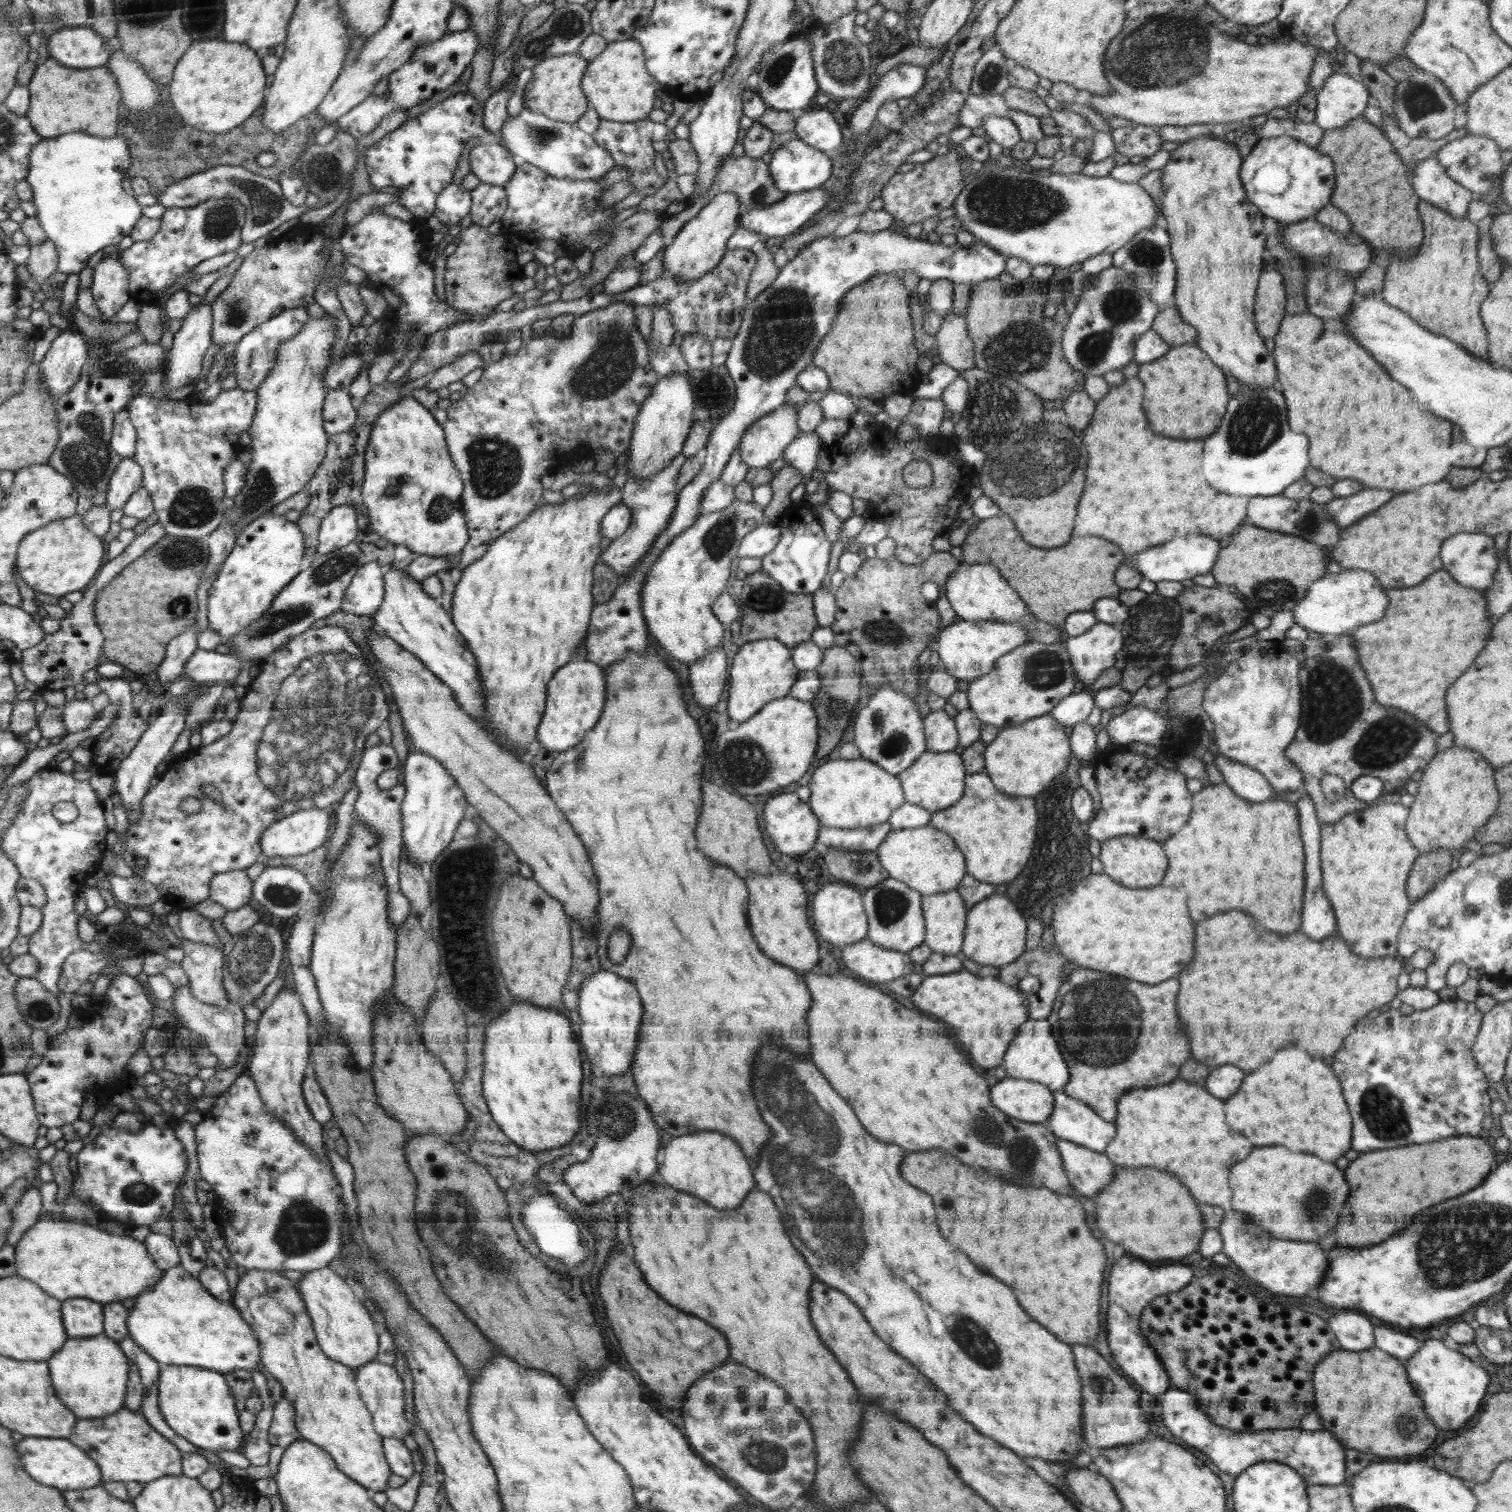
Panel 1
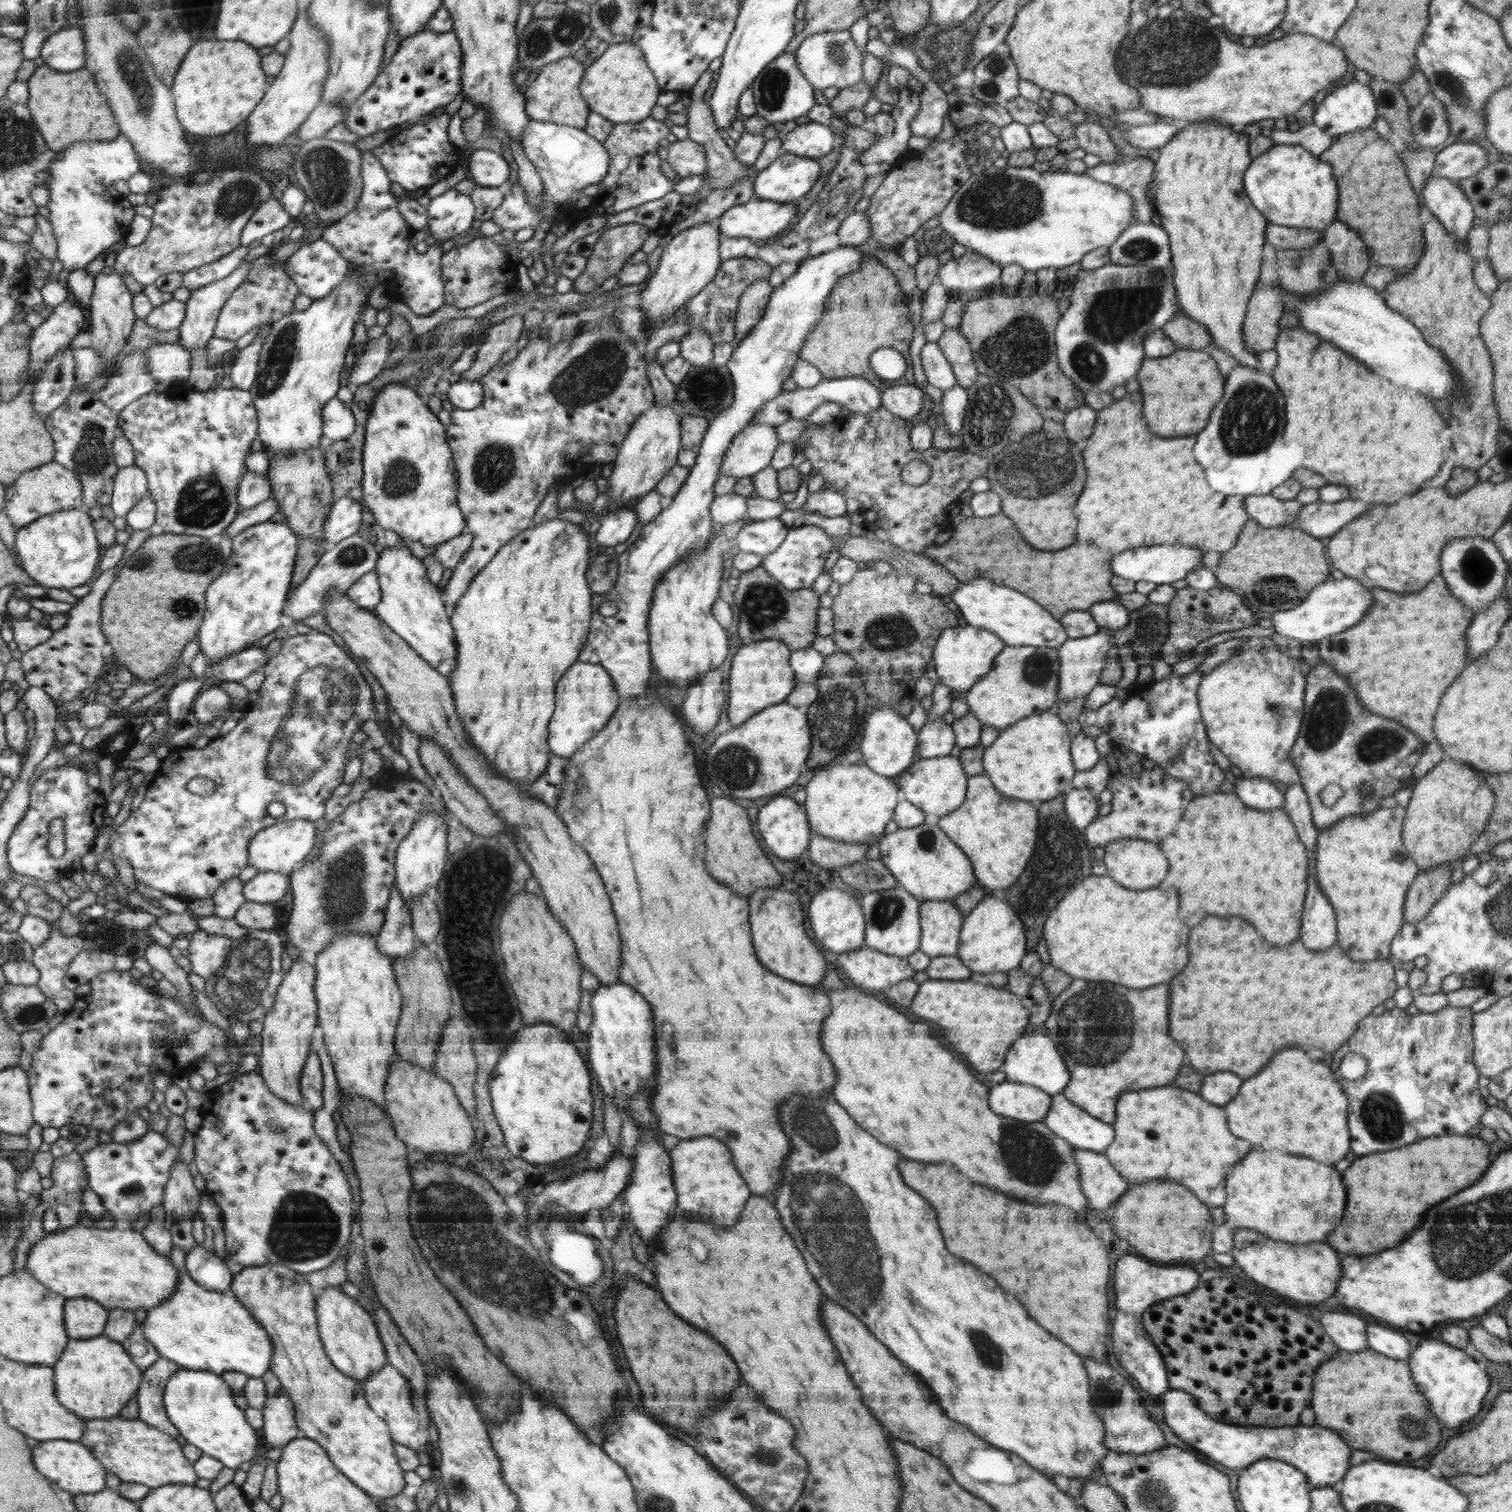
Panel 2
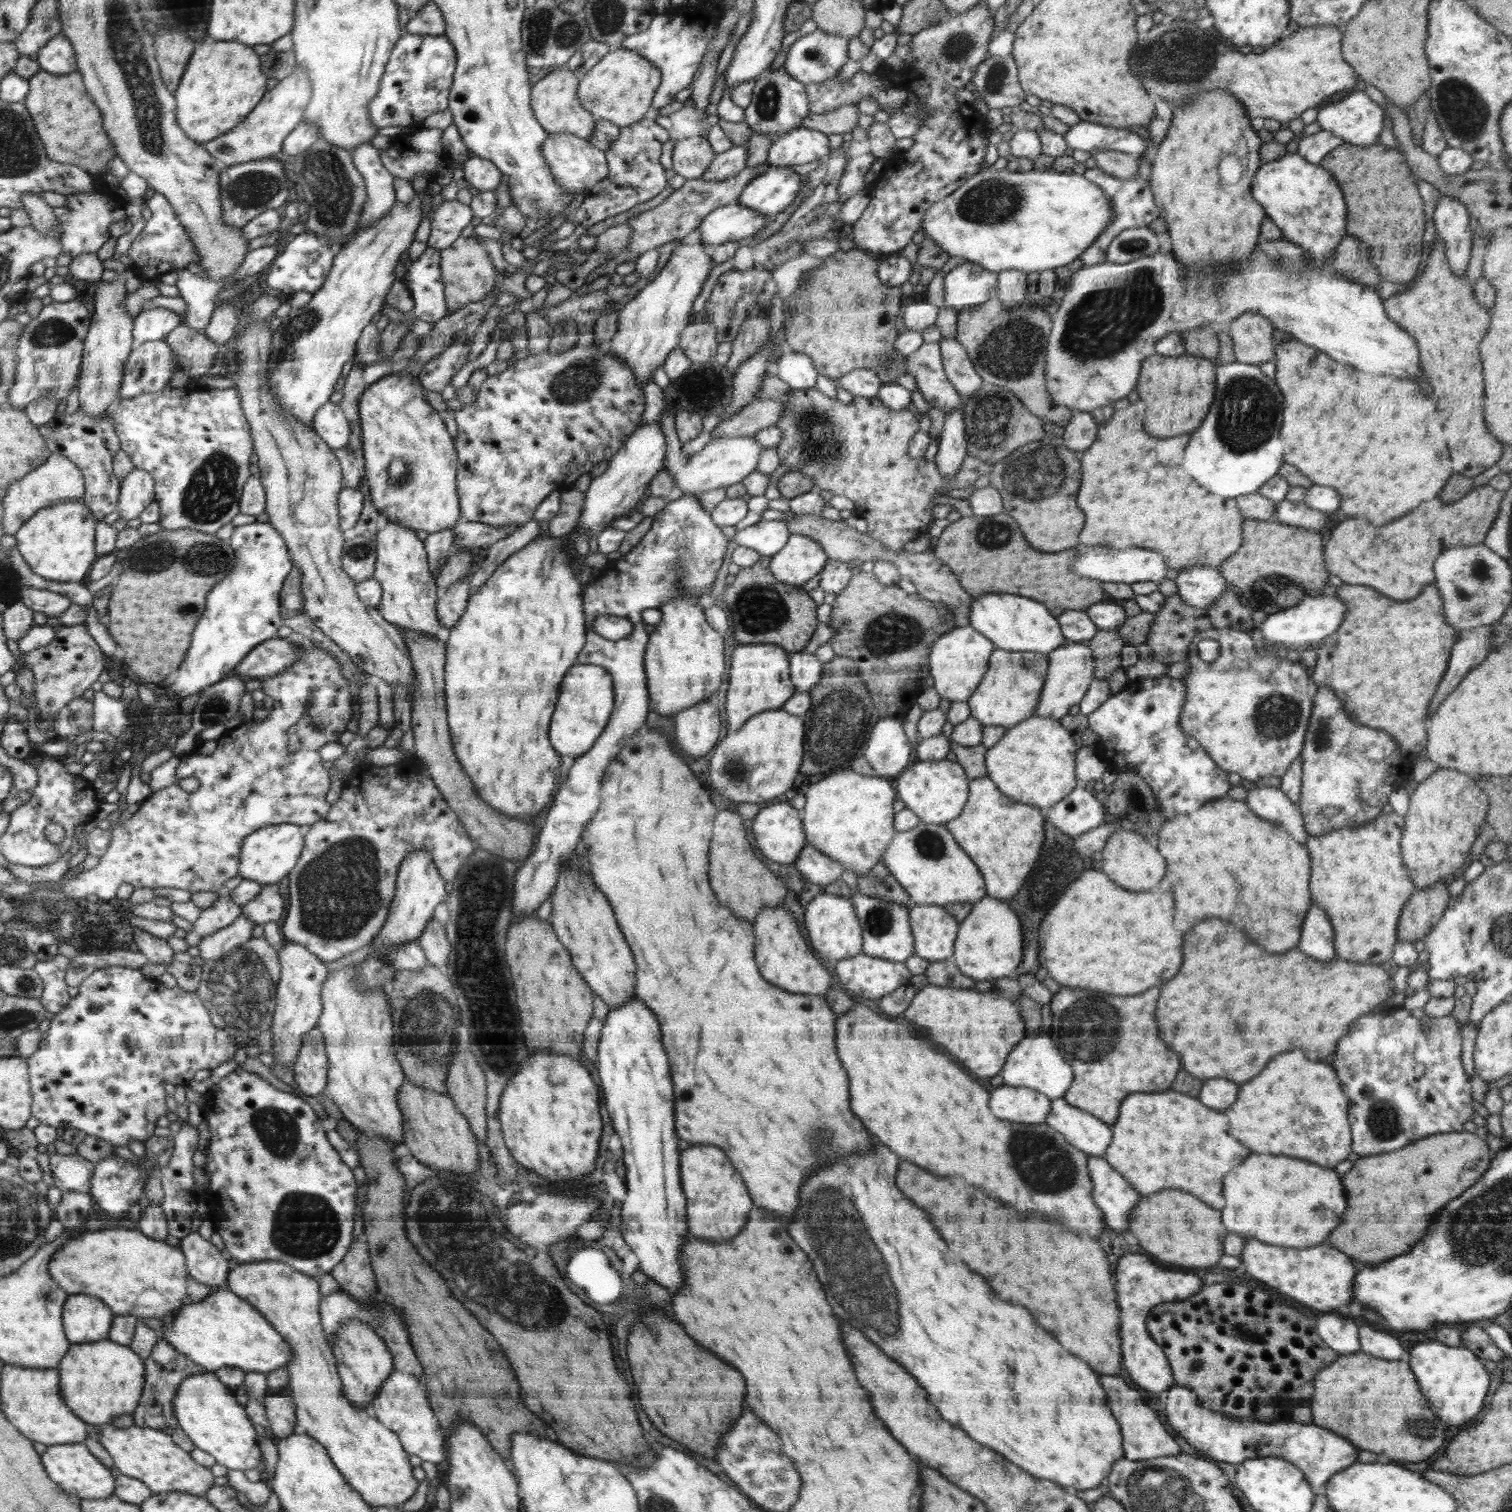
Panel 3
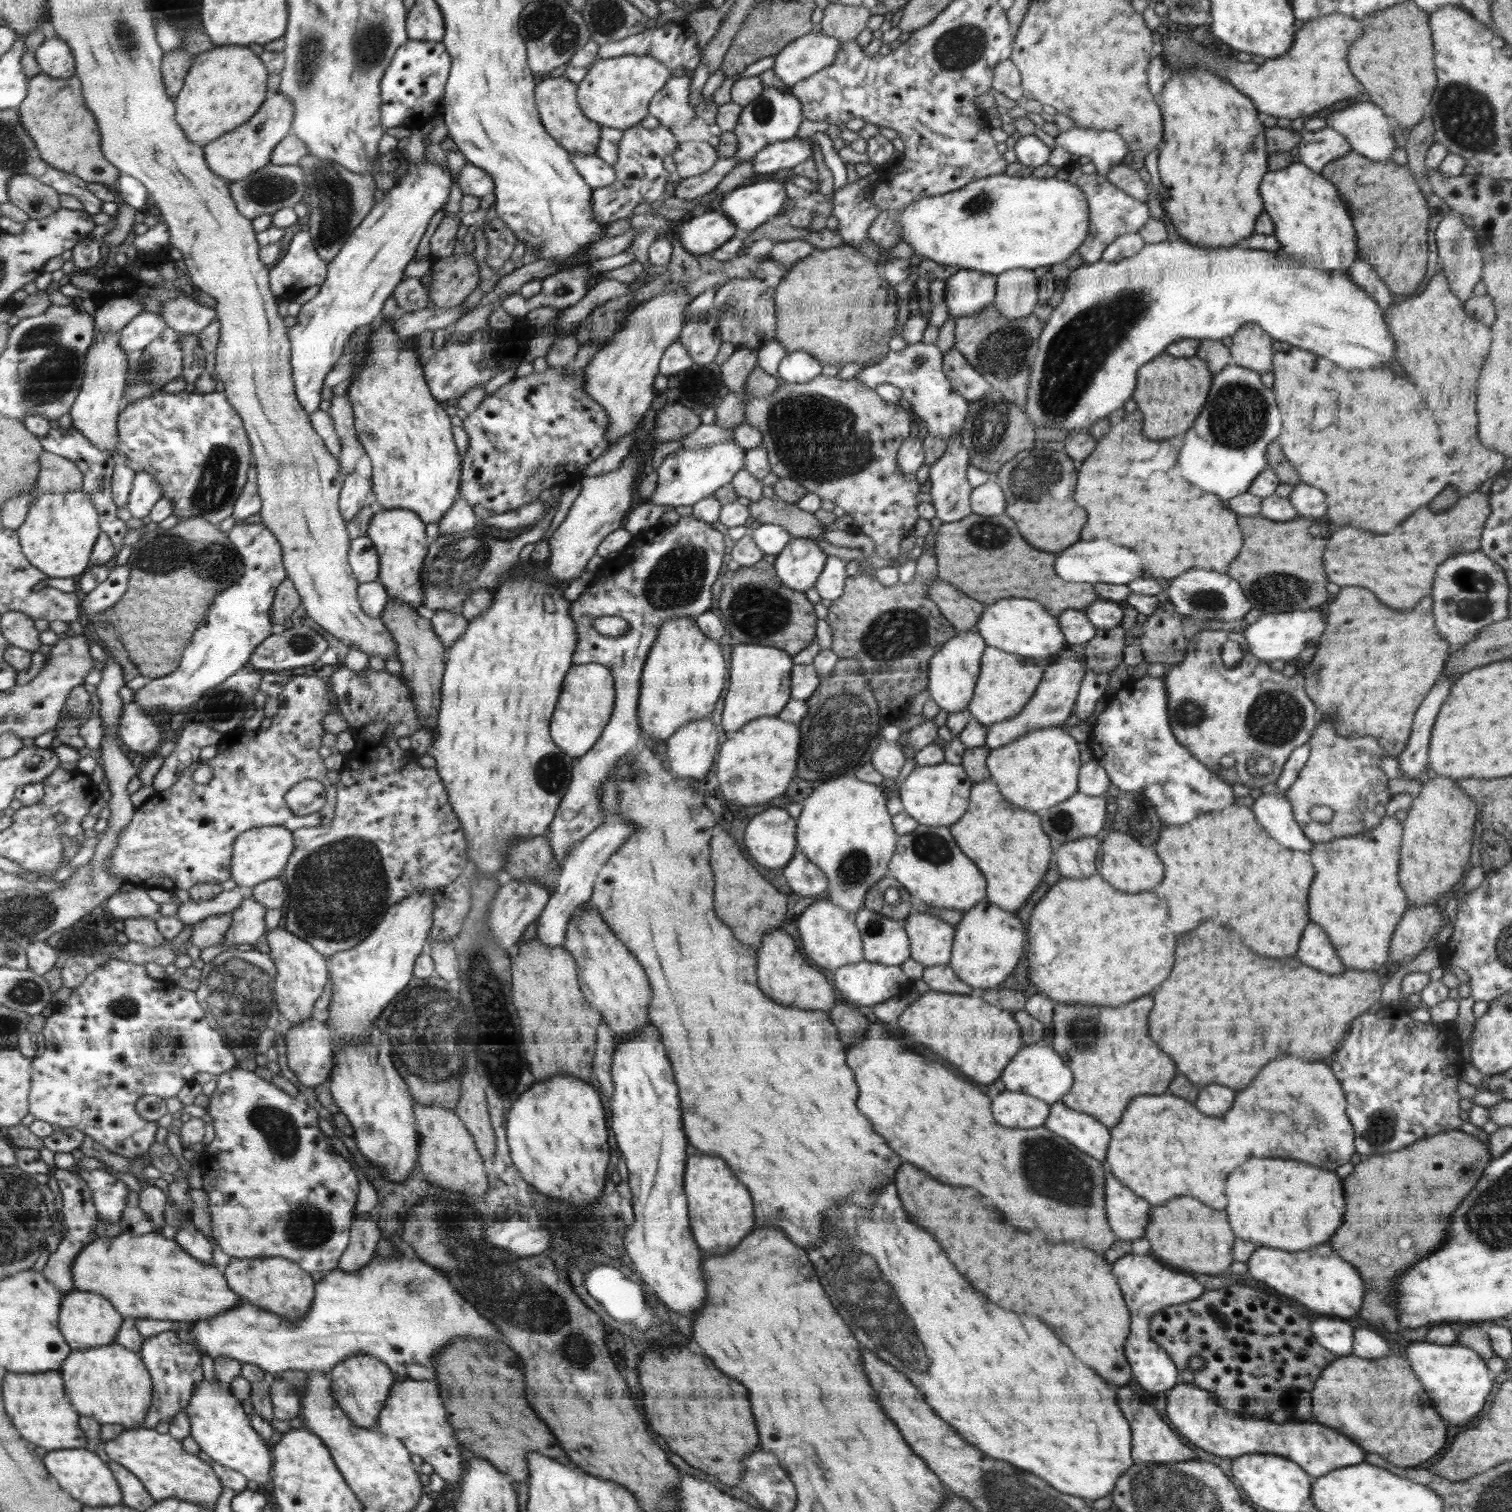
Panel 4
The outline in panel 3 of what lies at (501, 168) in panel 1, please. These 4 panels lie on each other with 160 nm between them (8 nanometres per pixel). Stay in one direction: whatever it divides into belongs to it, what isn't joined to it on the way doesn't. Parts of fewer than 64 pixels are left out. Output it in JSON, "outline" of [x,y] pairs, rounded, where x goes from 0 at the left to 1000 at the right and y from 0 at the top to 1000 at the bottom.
{"outline":[[[312,103],[306,108],[306,114],[310,122],[319,128],[327,126],[333,120],[333,116],[327,107],[315,103]]]}

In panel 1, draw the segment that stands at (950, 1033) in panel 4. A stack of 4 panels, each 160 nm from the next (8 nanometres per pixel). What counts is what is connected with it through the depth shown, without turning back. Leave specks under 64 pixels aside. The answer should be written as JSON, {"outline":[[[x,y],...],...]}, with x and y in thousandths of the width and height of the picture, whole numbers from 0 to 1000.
{"outline":[[[639,641],[628,644],[611,646],[602,661],[610,669],[615,669],[631,679],[631,685],[649,706],[659,706],[664,702],[667,691],[672,687],[675,677],[681,674],[679,657],[657,646],[648,647]]]}

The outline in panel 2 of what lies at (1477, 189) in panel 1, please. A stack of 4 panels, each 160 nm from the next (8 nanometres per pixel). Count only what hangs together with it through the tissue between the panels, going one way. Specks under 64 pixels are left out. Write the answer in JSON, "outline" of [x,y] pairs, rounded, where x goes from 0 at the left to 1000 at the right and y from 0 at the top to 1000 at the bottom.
{"outline":[[[963,94],[950,103],[948,115],[960,119],[974,118],[985,108],[984,103],[976,94]]]}

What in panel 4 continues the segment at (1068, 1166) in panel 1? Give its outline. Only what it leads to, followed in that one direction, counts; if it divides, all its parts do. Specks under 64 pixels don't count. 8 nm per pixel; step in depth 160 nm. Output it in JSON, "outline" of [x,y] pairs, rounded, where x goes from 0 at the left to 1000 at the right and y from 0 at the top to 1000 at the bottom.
{"outline":[[[731,776],[731,800],[733,800],[733,810],[739,819],[751,820],[757,817],[759,810],[761,796],[746,786],[743,786],[737,777]]]}

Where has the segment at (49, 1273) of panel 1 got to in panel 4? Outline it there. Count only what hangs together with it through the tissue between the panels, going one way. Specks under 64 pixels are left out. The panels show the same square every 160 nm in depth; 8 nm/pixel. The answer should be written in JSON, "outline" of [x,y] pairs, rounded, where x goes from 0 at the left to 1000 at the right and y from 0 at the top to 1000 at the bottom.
{"outline":[[[105,815],[89,817],[80,815],[77,818],[65,818],[52,828],[49,835],[49,847],[50,854],[61,854],[72,859],[76,866],[83,871],[101,872],[102,873],[114,873],[129,874],[136,873],[152,866],[161,860],[156,854],[150,850],[149,844],[142,837],[138,837],[128,832],[115,819],[110,819]]]}

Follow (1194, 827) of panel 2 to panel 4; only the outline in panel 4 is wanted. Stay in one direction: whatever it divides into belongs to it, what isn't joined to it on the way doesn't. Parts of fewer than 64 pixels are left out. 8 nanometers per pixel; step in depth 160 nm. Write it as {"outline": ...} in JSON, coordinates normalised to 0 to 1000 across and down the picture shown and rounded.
{"outline":[[[816,531],[812,534],[794,538],[784,545],[769,548],[765,557],[765,565],[771,573],[771,579],[762,590],[772,597],[774,610],[771,611],[776,618],[786,616],[802,608],[807,612],[823,615],[823,624],[832,631],[849,634],[857,630],[865,611],[865,589],[869,581],[869,573],[866,565],[849,561],[840,554],[827,534]]]}

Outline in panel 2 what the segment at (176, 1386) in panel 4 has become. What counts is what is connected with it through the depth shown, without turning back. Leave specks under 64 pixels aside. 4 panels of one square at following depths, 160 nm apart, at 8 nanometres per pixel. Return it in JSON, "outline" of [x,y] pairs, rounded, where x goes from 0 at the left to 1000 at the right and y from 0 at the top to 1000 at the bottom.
{"outline":[[[105,897],[102,902],[95,906],[95,914],[90,923],[92,930],[91,938],[99,943],[103,943],[116,952],[119,950],[119,948],[111,938],[108,928],[108,922],[111,912],[119,905],[120,904],[114,899]]]}

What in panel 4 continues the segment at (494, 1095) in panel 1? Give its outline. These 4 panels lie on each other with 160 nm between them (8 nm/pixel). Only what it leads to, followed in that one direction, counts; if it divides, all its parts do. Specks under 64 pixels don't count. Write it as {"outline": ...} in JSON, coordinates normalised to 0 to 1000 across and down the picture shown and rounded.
{"outline":[[[368,712],[365,714],[353,717],[349,722],[347,722],[347,725],[341,728],[335,737],[335,753],[339,770],[355,788],[373,795],[378,800],[388,800],[398,790],[405,761],[402,758],[401,737],[393,718],[381,714],[378,712]]]}

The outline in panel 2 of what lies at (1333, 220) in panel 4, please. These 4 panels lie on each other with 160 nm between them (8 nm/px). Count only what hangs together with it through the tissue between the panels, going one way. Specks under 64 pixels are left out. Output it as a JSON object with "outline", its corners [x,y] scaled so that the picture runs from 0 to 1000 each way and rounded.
{"outline":[[[844,96],[828,106],[823,115],[823,127],[828,132],[828,135],[839,144],[839,147],[847,149],[856,149],[872,152],[876,155],[878,149],[884,145],[885,139],[885,126],[884,119],[881,116],[881,110],[874,107],[860,96]]]}

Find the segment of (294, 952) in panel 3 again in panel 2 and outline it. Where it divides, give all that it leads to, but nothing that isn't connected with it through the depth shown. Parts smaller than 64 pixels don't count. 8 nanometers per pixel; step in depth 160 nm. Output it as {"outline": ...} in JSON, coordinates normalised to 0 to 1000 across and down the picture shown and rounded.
{"outline":[[[197,634],[193,637],[187,651],[185,652],[183,663],[179,669],[174,673],[173,696],[170,706],[171,711],[174,712],[177,721],[183,726],[195,731],[201,730],[200,724],[200,712],[201,705],[205,696],[205,687],[209,679],[208,658],[209,641],[204,636]]]}

